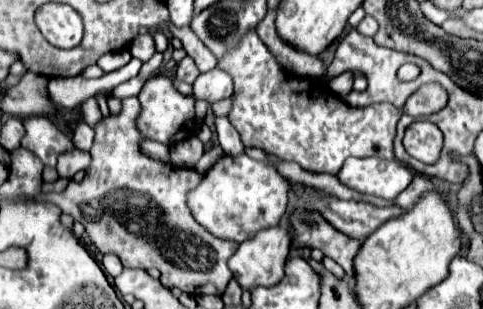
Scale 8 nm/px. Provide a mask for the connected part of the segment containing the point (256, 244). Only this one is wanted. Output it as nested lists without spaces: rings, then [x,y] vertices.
[[[271,226],[259,230],[251,240],[243,242],[239,250],[231,256],[229,268],[235,276],[235,280],[241,284],[241,288],[251,290],[253,286],[273,286],[283,278],[283,266],[291,248],[291,230],[287,226]]]

